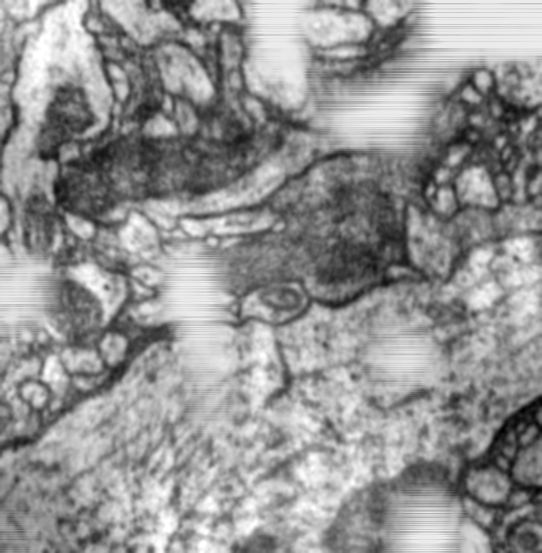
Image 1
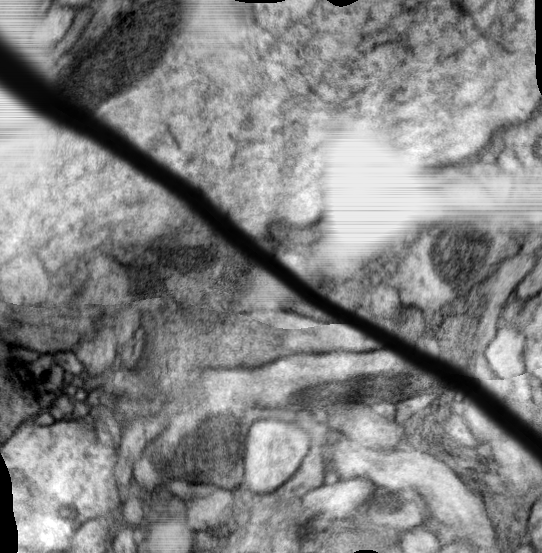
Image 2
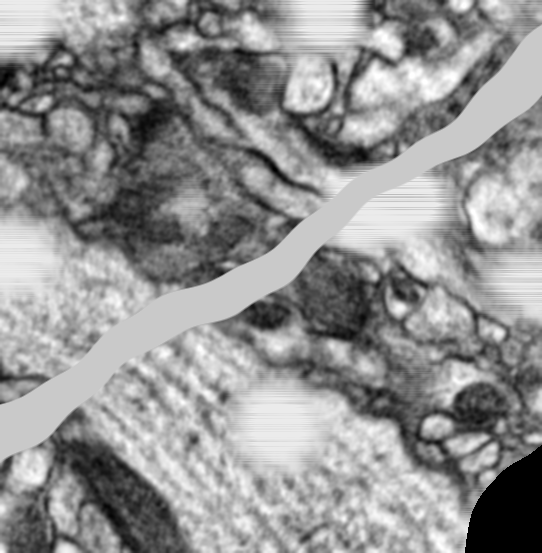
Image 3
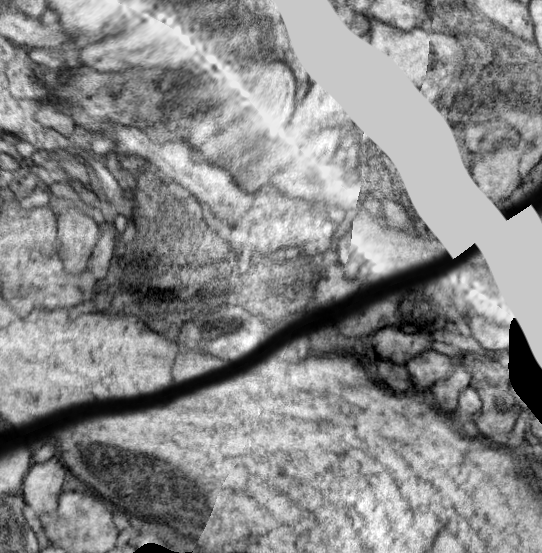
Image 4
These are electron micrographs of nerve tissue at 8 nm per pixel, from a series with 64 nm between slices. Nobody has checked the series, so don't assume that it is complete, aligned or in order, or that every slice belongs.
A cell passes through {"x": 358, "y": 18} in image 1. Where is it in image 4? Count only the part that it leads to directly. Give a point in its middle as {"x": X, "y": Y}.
{"x": 147, "y": 45}

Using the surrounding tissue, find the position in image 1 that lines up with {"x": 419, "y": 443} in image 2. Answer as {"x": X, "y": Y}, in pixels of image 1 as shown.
{"x": 148, "y": 65}

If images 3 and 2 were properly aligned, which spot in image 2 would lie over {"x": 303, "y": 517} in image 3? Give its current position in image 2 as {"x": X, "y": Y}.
{"x": 304, "y": 106}

